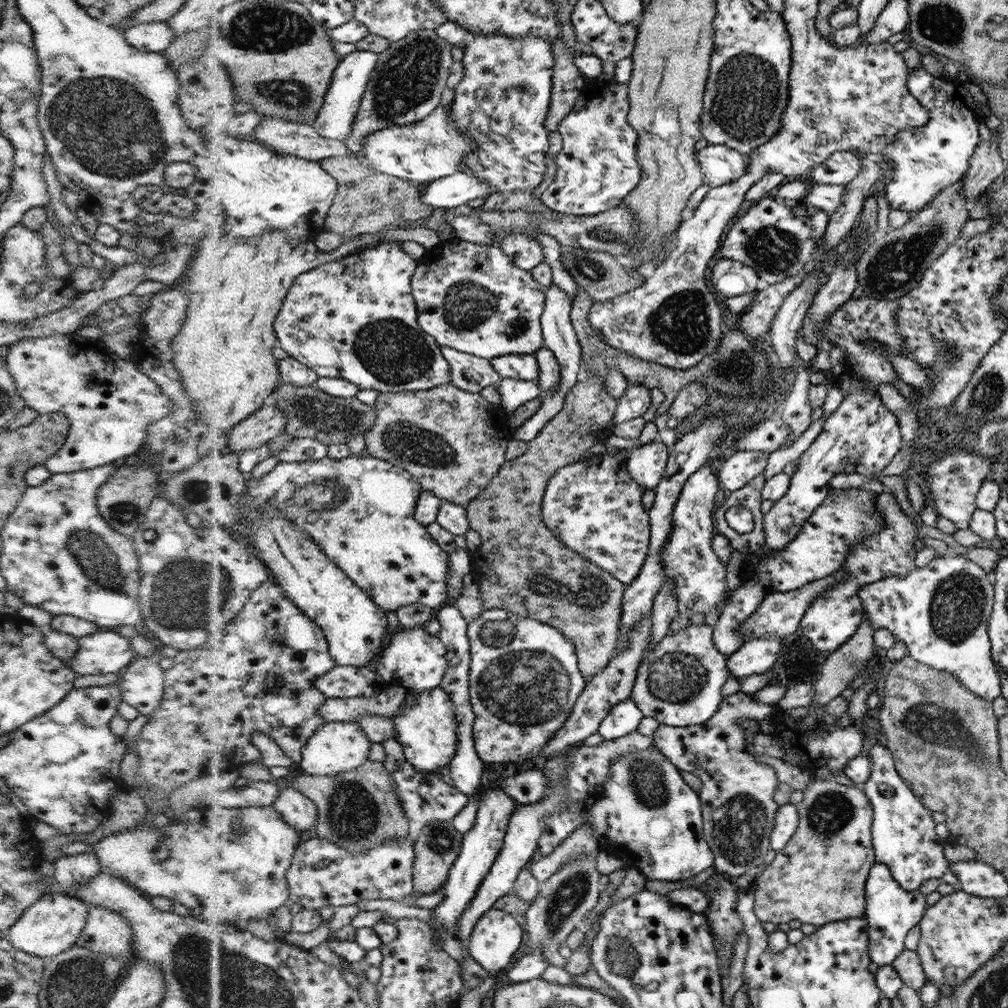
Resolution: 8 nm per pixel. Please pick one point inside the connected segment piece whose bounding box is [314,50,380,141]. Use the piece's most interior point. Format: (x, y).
(337, 120)

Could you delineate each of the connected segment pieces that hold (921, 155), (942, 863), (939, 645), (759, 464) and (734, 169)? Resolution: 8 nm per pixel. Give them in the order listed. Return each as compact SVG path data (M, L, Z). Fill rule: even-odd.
M920 65L909 69L907 87L914 98L929 110L929 121L924 126L897 132L894 140L886 145L883 155L894 165L893 179L885 186L886 200L892 209L913 214L967 174L980 142L978 122L984 119L972 95L956 77L932 76Z
M883 740L877 741L868 754L872 769L868 781L861 787L873 804L871 842L876 862L889 865L902 888L919 890L927 880L941 879L948 866L938 834L934 832L932 811L922 804L920 797L896 773L892 753Z
M966 555L932 559L926 566L916 568L906 576L891 576L859 588L863 612L874 630L885 628L897 640L901 640L914 660L929 665L930 668L945 670L961 681L966 688L982 697L984 701L996 702L1000 696L1000 674L990 658L991 640L988 640L988 618L992 612L992 582L990 575L977 562Z
M760 450L736 451L719 467L720 486L727 493L744 487L749 480L764 472L769 454Z
M712 145L698 151L698 160L711 187L722 186L740 179L748 168L748 159L737 149L726 145Z

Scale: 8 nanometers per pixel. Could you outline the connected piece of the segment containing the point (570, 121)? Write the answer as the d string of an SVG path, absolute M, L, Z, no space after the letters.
M595 79L583 86L576 104L558 125L563 148L556 157L556 176L539 198L541 202L572 216L600 215L624 202L642 174L636 158L638 133L627 121L628 113L628 84L614 80L600 84Z

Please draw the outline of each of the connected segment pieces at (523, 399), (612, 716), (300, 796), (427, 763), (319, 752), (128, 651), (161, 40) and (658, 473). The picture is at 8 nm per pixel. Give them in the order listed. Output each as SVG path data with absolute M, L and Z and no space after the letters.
M504 378L498 383L497 389L501 398L500 405L507 412L516 410L542 393L541 387L536 381L520 379Z
M624 700L614 706L601 721L597 731L605 740L617 740L637 731L644 714L637 708L636 702Z
M289 786L281 791L273 804L295 827L307 835L314 835L319 823L319 806L302 791Z
M444 688L416 691L418 703L410 709L394 717L396 722L396 742L404 746L409 762L418 771L438 772L446 766L451 767L458 755L458 716L454 708L453 697Z
M352 722L327 723L306 745L300 766L305 773L315 776L337 776L338 774L361 768L370 760L372 743L364 728Z
M98 631L81 636L78 648L70 662L78 674L120 674L136 659L130 639L114 631Z
M168 21L135 25L123 33L130 46L146 52L162 53L174 40L174 31Z
M656 439L630 451L628 472L634 480L641 483L642 488L655 490L664 478L668 462L668 448L661 440Z

